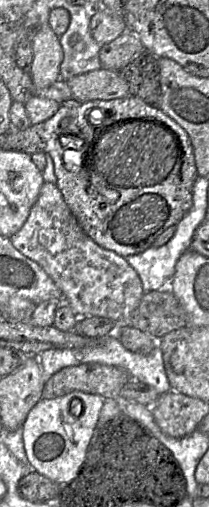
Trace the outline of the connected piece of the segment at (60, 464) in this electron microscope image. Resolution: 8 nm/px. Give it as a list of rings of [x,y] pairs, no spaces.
[[[75,390],[63,396],[41,398],[23,423],[23,443],[30,468],[60,485],[68,485],[81,472],[105,399]]]

